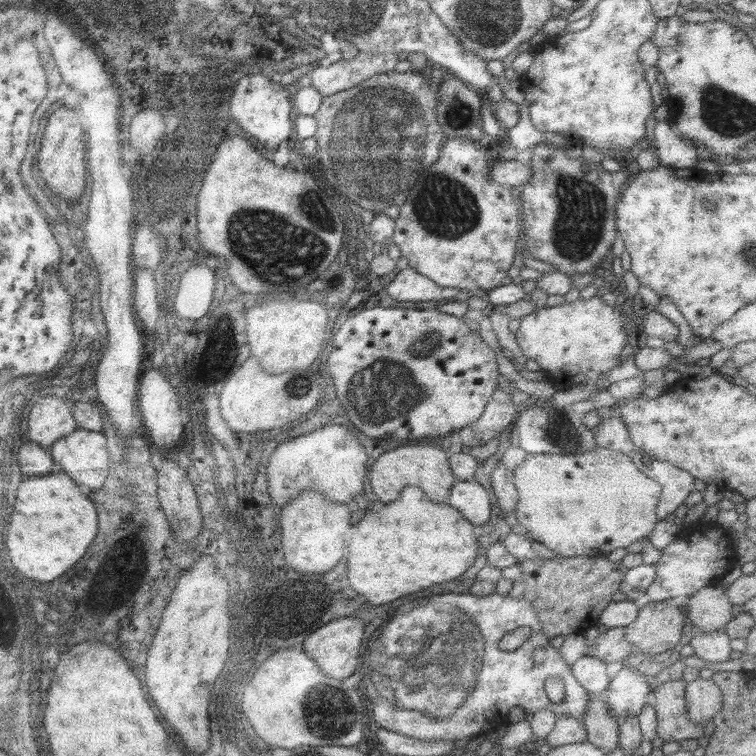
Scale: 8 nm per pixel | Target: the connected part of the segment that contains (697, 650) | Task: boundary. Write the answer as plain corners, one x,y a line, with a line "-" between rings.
719,629
711,632
693,631
690,640
686,644
689,644
693,654
704,664
717,664
727,660
731,652
730,641
731,639
722,629

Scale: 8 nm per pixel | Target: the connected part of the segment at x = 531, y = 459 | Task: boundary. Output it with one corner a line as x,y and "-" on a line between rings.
596,446
593,450
579,454
526,454
523,461
512,470
512,483
518,492
518,501
514,508
516,521
527,530
529,537
546,546
555,557
599,557
615,549
625,549
631,542
647,537
659,520
656,515
656,505
660,496
659,483
639,472
630,458
619,451

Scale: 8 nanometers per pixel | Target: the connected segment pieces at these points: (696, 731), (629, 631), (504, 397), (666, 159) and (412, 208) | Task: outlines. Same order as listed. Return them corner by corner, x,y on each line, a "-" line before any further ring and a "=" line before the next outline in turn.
684,681
663,682
652,689
650,702
655,708
656,736
664,743
701,738
703,726
687,719
684,704
=
670,601
652,602
638,609
633,622
623,628
625,640
649,656
671,650
681,636
685,616
=
496,388
487,399
479,418
457,431
461,439
460,445
483,445
510,427
516,417
517,406
513,405
511,396
506,389
=
666,121
655,123
652,139
661,167
687,169
696,167
702,152
698,146
683,139
=
449,137
442,144
437,160
419,173
407,200
399,206
393,235
389,238
411,270
432,280
437,286
457,287
470,293
487,291
511,282
507,272
509,266
515,263
515,244
522,235
522,223
520,200
515,189
495,184
489,178
491,164
501,155
495,145
486,148
471,138

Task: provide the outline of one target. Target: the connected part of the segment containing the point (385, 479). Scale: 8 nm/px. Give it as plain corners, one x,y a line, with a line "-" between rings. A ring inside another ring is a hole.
413,444
412,446
391,446
377,459
369,463
366,476
371,490
377,496
377,502
395,500
401,490
407,486
415,486
423,491
431,502
448,504
449,491
455,481
448,465
447,452
436,445

